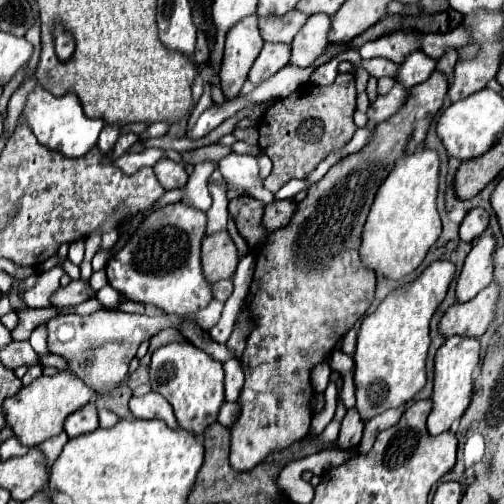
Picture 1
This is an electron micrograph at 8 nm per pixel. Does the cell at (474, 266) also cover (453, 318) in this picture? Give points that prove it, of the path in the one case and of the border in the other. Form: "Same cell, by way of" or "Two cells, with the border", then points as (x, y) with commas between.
Two cells, with the border (456, 302), (463, 303), (472, 300), (475, 296), (477, 296), (477, 294), (481, 290), (483, 290), (483, 288), (490, 286), (490, 283), (493, 282)

